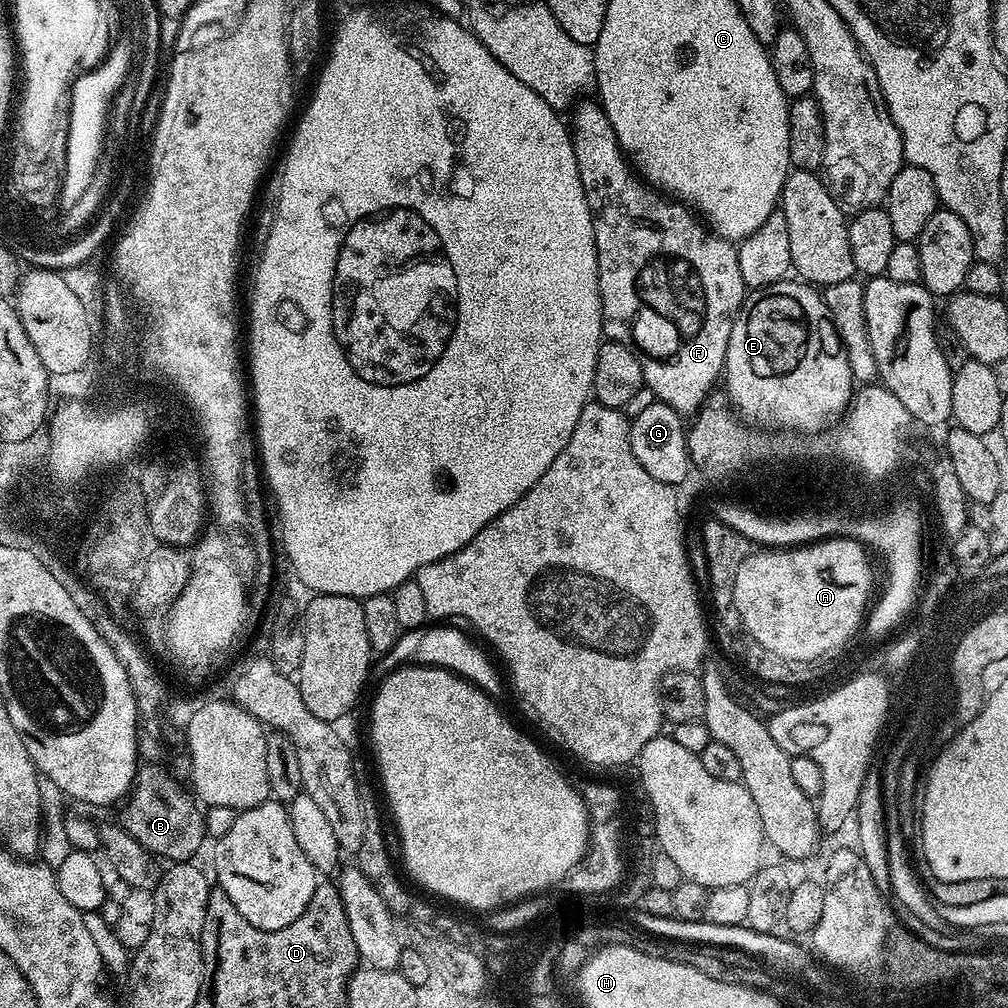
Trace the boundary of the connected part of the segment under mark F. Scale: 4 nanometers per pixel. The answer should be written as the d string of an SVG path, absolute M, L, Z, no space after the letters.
M599 103L579 104L575 105L575 108L577 107L576 113L573 114L572 120L570 119L570 131L574 154L578 158L578 170L582 178L582 186L586 190L586 198L588 199L588 205L592 211L592 221L594 222L594 238L596 239L596 253L598 254L600 305L604 311L604 336L609 341L617 344L626 344L629 348L639 353L640 364L644 367L645 385L649 389L652 387L652 392L656 395L653 397L657 401L669 404L675 412L681 414L689 414L688 412L692 412L691 414L699 413L709 399L708 391L715 384L717 387L718 381L721 379L726 350L730 342L730 330L732 329L732 324L736 321L736 314L740 310L740 305L744 303L746 295L746 289L742 282L742 270L738 270L737 245L731 240L725 240L724 237L717 236L715 232L705 227L683 203L673 202L671 199L661 195L659 191L649 187L634 171L633 165L626 159L625 153L620 151L620 143L616 140L614 130Z

